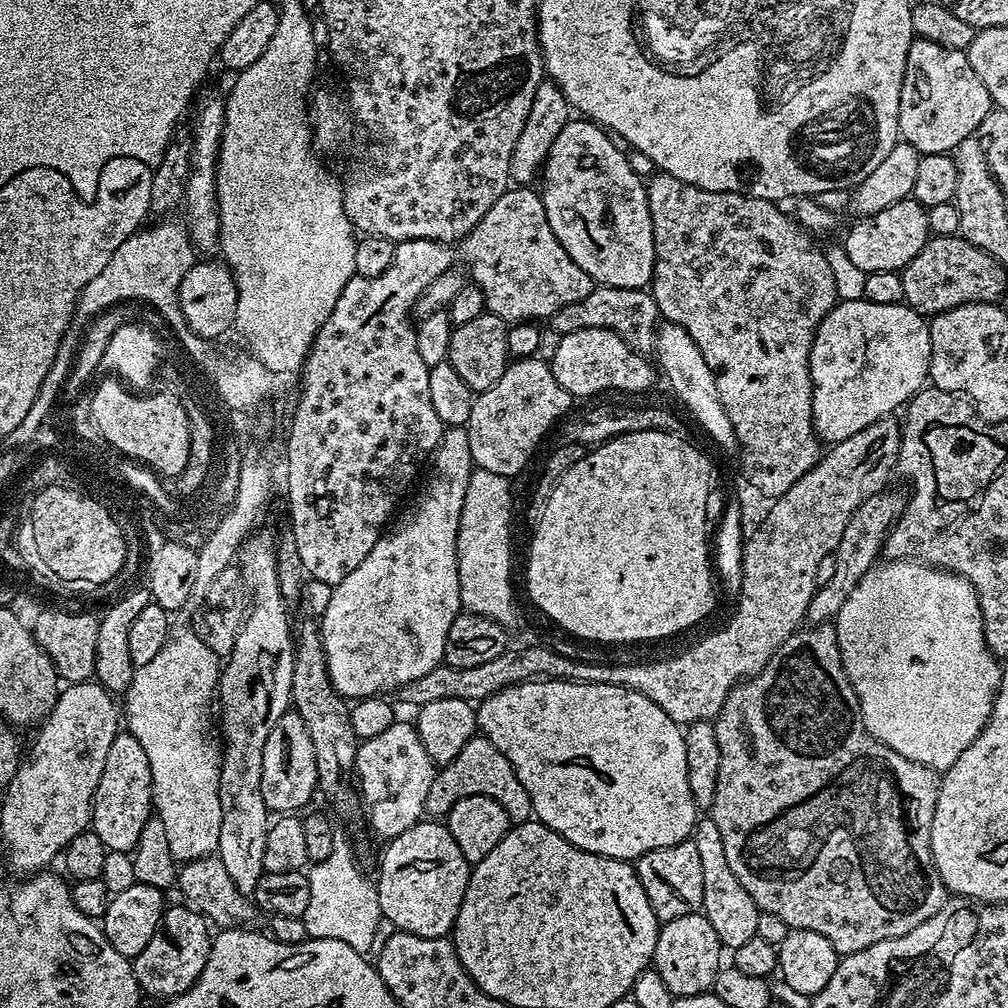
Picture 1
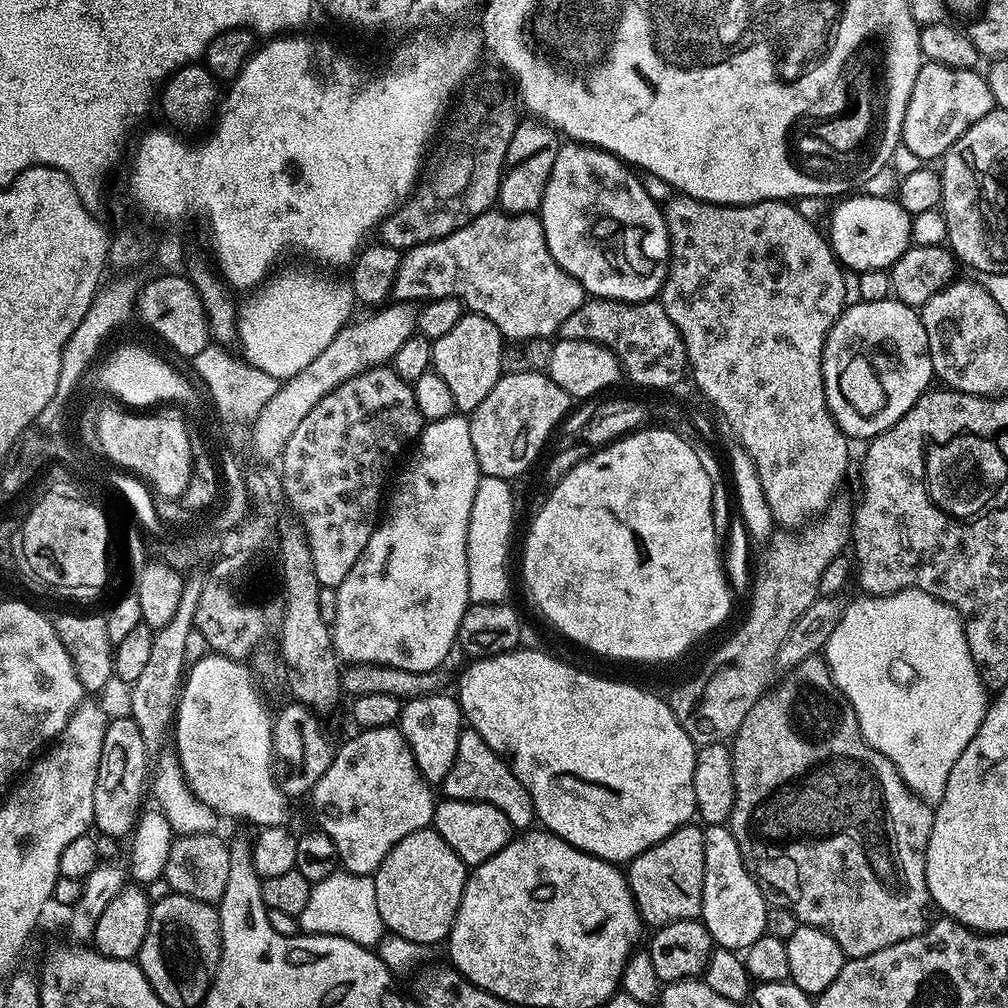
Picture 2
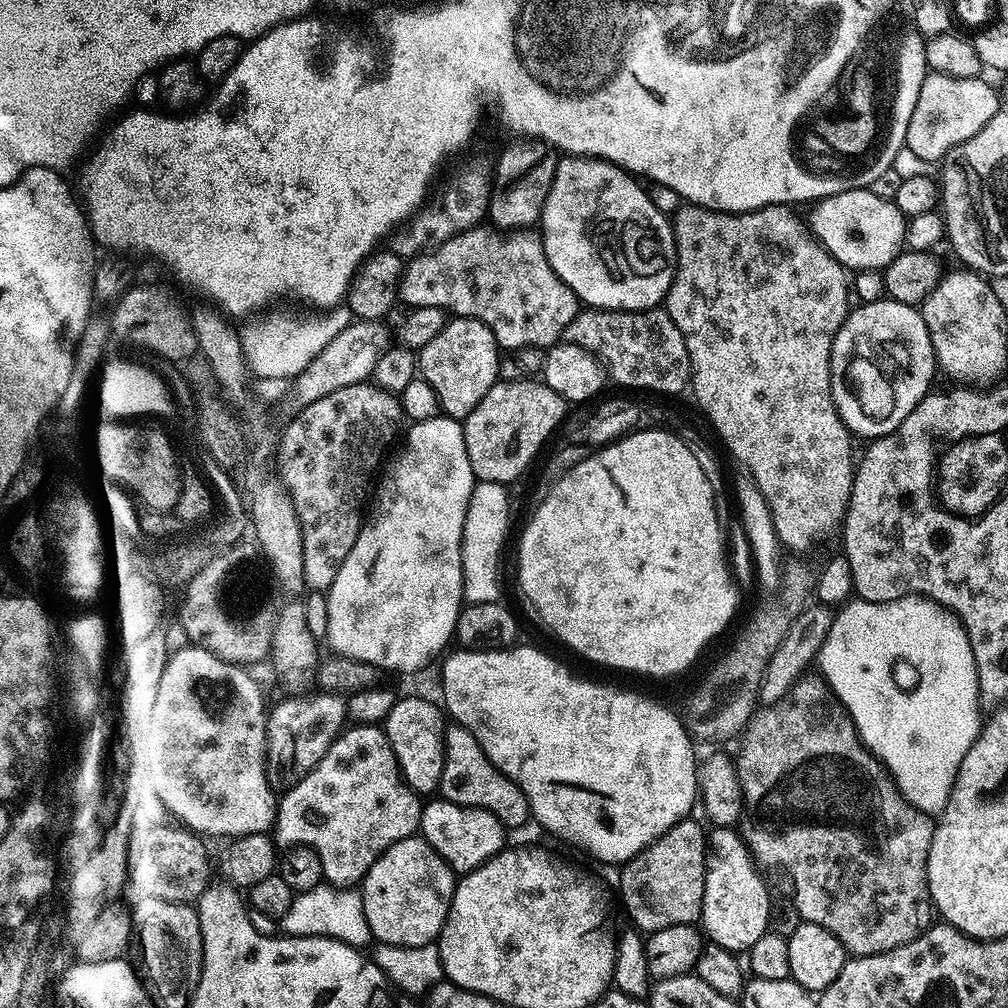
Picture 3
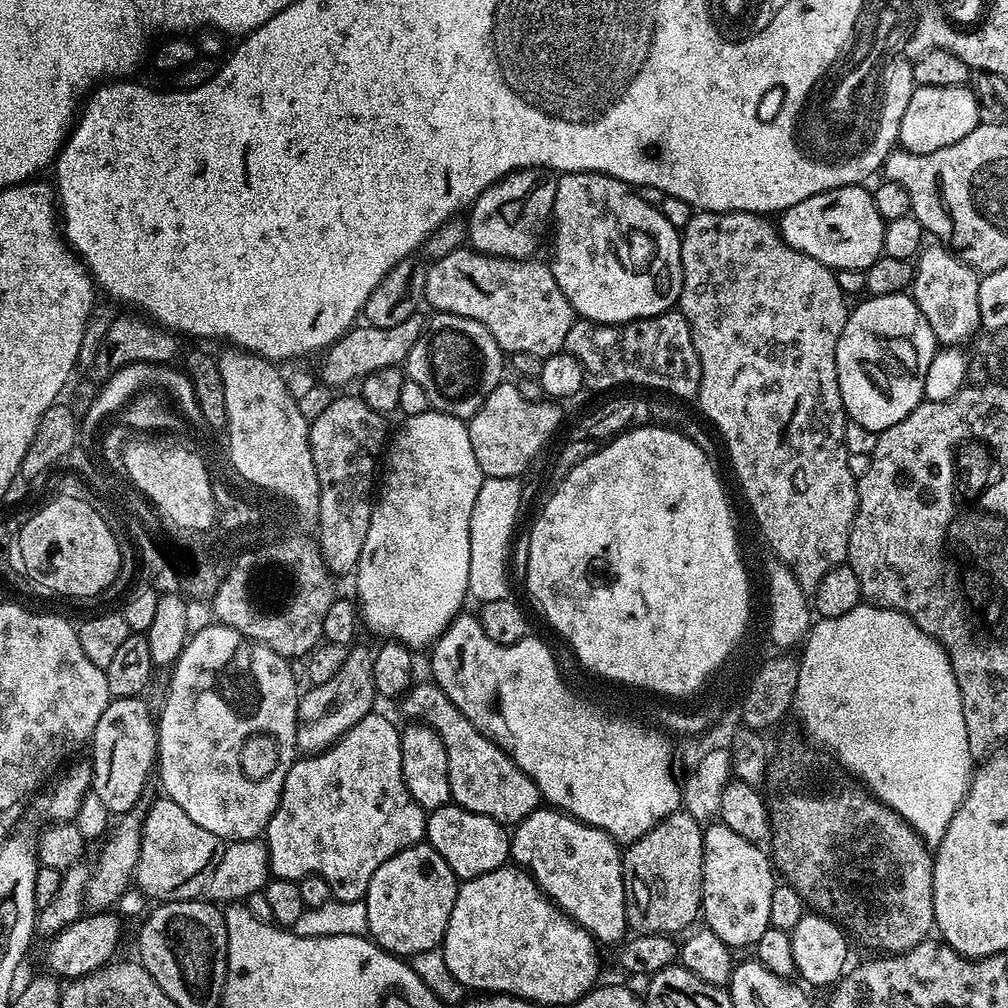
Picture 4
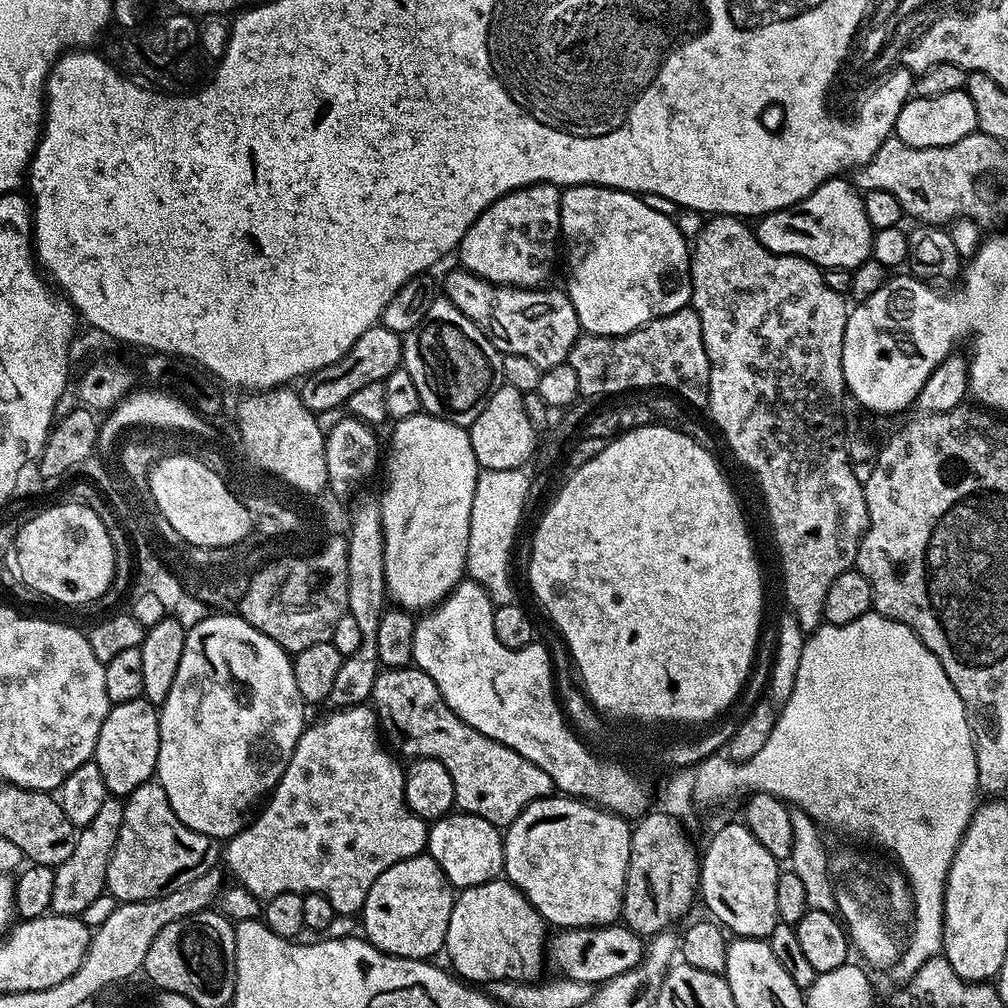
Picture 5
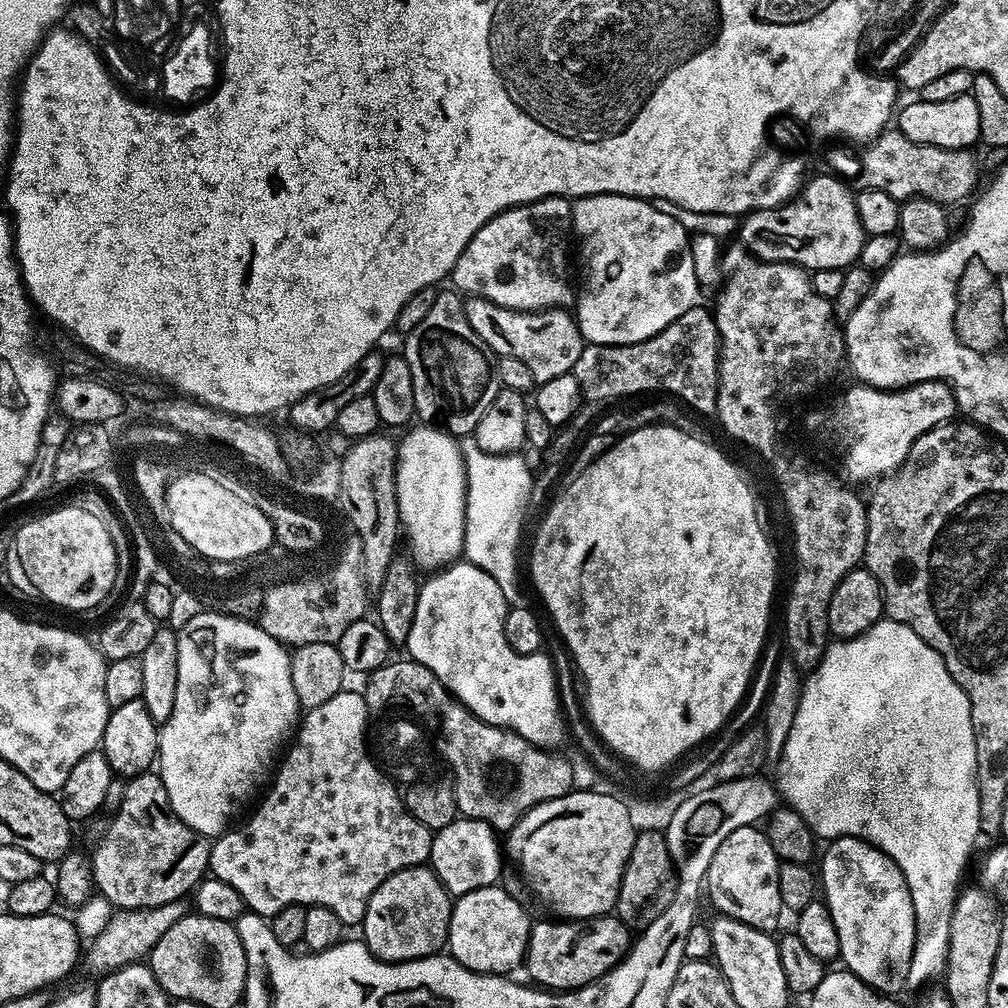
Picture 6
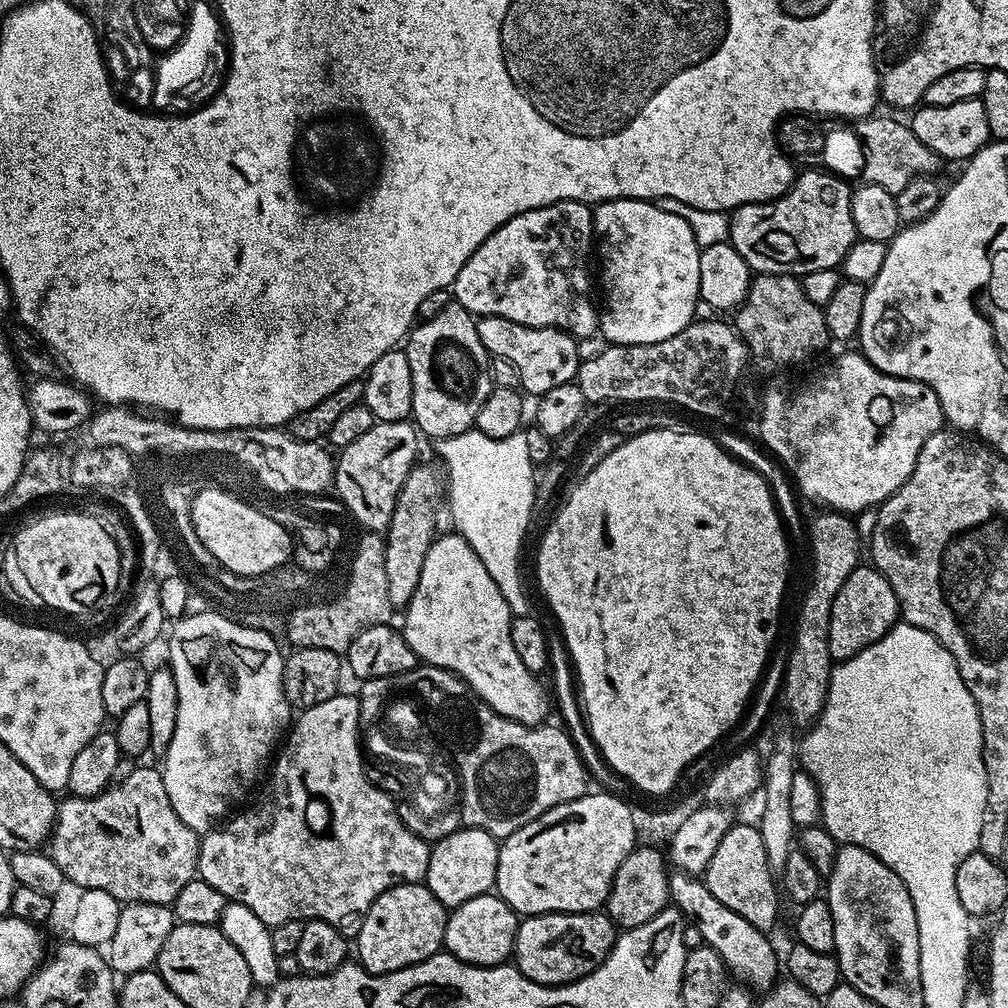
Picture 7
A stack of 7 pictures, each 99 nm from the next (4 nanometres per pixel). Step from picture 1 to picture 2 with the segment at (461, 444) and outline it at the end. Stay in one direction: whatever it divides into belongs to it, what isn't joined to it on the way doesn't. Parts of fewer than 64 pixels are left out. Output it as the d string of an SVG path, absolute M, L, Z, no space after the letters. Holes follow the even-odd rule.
M453 414L441 420L429 420L420 431L415 441L417 460L408 464L408 469L401 478L401 488L392 496L392 501L387 501L386 511L382 519L377 523L376 529L370 534L370 542L366 542L366 550L354 562L350 574L340 583L336 589L337 610L331 621L332 643L336 646L336 654L341 661L354 664L385 664L402 670L412 672L428 672L439 669L444 664L443 660L451 654L456 644L458 626L462 622L462 614L470 603L468 599L468 559L466 558L466 542L468 541L468 523L470 522L470 506L474 506L474 490L478 490L478 482L481 478L480 467L474 454L474 442L470 442L469 417L464 414Z

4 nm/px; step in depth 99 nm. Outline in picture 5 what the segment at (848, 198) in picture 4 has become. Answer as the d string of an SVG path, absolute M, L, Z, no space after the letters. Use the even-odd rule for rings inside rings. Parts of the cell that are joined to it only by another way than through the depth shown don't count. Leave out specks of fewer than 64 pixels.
M844 178L827 180L822 186L815 188L805 200L799 200L777 212L769 212L768 215L759 217L754 231L758 242L766 246L774 254L786 254L787 256L801 256L811 264L817 264L821 270L830 268L847 268L849 270L858 267L862 262L870 259L872 254L872 233L874 229L866 218L864 209L864 197L851 183Z

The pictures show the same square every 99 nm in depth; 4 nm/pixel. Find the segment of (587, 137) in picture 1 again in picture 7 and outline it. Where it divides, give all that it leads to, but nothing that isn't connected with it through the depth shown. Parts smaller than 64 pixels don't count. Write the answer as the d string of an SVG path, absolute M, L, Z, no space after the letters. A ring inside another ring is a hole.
M604 200L592 208L592 231L598 245L598 256L604 259L604 269L600 272L600 284L604 287L604 304L599 309L599 335L605 336L608 344L649 344L650 342L666 342L666 338L674 338L678 330L686 330L686 326L697 319L696 304L701 301L699 292L699 254L700 243L696 241L694 230L686 218L678 218L678 214L670 214L662 210L659 203L650 200Z

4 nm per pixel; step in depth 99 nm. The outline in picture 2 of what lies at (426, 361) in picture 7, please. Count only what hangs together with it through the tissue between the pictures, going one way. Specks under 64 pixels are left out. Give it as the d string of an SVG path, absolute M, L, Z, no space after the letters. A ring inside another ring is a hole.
M466 314L442 338L432 341L432 367L431 371L437 372L446 382L450 394L454 394L456 412L470 414L494 390L502 375L502 354L506 341L501 336L498 326L490 322L490 318L475 314Z

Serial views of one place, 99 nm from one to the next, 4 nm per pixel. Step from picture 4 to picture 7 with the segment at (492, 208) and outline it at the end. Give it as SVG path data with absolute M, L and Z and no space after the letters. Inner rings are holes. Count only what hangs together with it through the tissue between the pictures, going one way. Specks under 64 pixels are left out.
M559 200L550 206L526 210L510 218L458 270L458 278L450 289L455 303L461 304L473 317L510 318L522 326L560 328L571 336L596 336L600 326L598 304L592 301L588 285L588 259L594 256L592 208L580 200Z

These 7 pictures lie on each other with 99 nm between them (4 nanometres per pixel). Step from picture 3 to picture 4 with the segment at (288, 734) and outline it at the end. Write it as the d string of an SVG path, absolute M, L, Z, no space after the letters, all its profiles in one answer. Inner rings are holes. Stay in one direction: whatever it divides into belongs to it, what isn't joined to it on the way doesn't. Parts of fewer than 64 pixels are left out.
M355 643L348 651L346 662L328 682L311 685L300 698L296 719L296 746L301 753L325 752L346 730L350 730L366 714L377 707L378 697L374 686L374 652Z

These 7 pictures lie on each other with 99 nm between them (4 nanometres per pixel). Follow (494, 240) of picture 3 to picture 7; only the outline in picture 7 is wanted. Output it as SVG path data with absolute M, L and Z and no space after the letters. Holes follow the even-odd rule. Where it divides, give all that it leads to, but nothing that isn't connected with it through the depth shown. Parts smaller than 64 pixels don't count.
M481 316L476 320L478 338L482 338L482 346L486 346L489 357L506 358L506 362L514 362L520 375L520 388L529 397L539 398L546 390L554 390L554 386L573 383L576 371L580 368L582 353L577 337L563 332L560 328L535 328L522 326L518 322L510 322L510 318L497 316Z

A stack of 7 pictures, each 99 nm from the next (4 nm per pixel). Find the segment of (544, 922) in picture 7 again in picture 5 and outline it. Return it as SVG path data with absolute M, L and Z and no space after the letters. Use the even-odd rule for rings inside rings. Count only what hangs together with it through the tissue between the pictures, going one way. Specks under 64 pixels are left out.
M623 922L602 924L599 928L565 928L555 933L557 936L548 944L548 956L559 975L574 982L590 982L597 986L613 980L616 976L634 970L644 961L645 937L630 930Z

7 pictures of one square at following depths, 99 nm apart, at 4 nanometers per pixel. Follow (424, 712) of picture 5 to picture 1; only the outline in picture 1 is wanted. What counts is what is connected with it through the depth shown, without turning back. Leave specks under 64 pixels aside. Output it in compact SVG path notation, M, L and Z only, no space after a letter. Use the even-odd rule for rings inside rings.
M482 734L473 736L466 746L462 746L462 750L458 750L458 758L454 758L454 762L443 765L437 771L434 782L430 782L430 794L426 794L424 811L429 817L444 818L454 802L471 796L494 798L494 802L506 810L513 825L525 824L533 819L532 803L530 794L526 794L526 786L518 782L518 774L514 774L514 766L510 766L506 754L502 754L502 750L498 750L498 746L494 746L494 742Z

